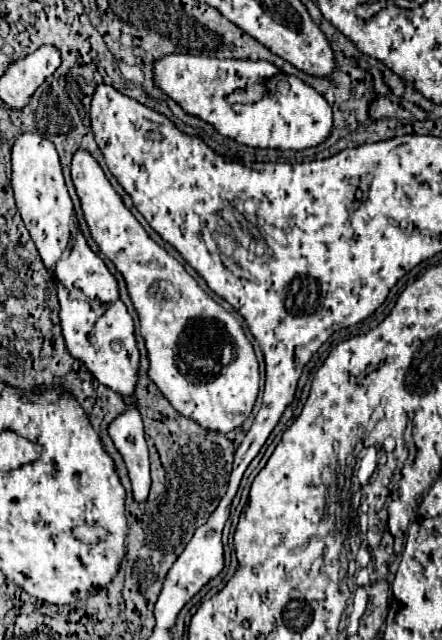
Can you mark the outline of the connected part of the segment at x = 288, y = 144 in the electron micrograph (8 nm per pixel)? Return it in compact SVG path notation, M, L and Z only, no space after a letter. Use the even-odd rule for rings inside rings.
M172 53L156 59L152 65L152 73L156 75L156 87L160 87L170 99L174 99L188 115L200 117L202 121L210 123L222 137L230 137L248 147L302 151L320 145L332 129L332 107L328 105L328 101L312 87L302 83L298 77L284 76L278 67L268 61L220 61L216 57ZM284 78L290 85L290 91L286 95L280 95L278 83L284 81ZM260 83L266 83L268 91L256 103L228 103L224 97Z

